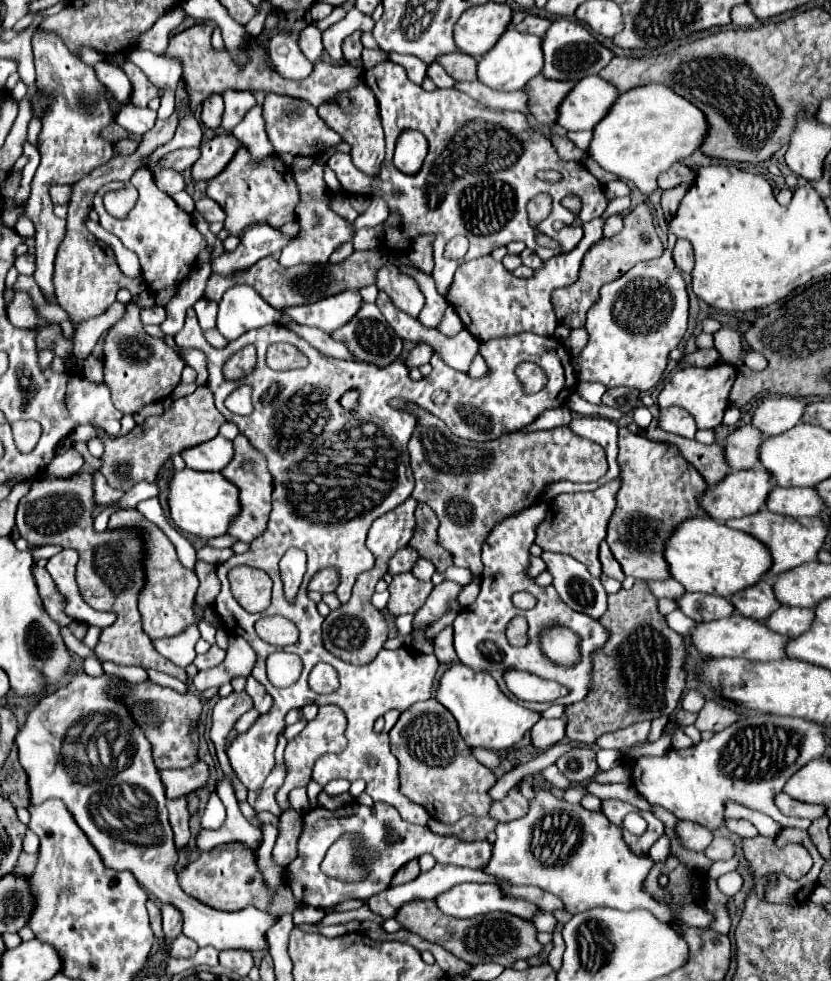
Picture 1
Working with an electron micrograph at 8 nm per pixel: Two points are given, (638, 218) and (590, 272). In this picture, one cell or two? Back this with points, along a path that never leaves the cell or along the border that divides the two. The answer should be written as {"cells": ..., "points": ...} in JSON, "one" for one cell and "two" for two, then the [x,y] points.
{"cells":"one","points":[[604,251]]}

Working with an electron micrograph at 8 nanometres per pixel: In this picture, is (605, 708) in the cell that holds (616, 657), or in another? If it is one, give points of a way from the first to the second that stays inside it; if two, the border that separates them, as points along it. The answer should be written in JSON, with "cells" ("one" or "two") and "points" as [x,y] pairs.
{"cells":"one","points":[[611,703]]}

